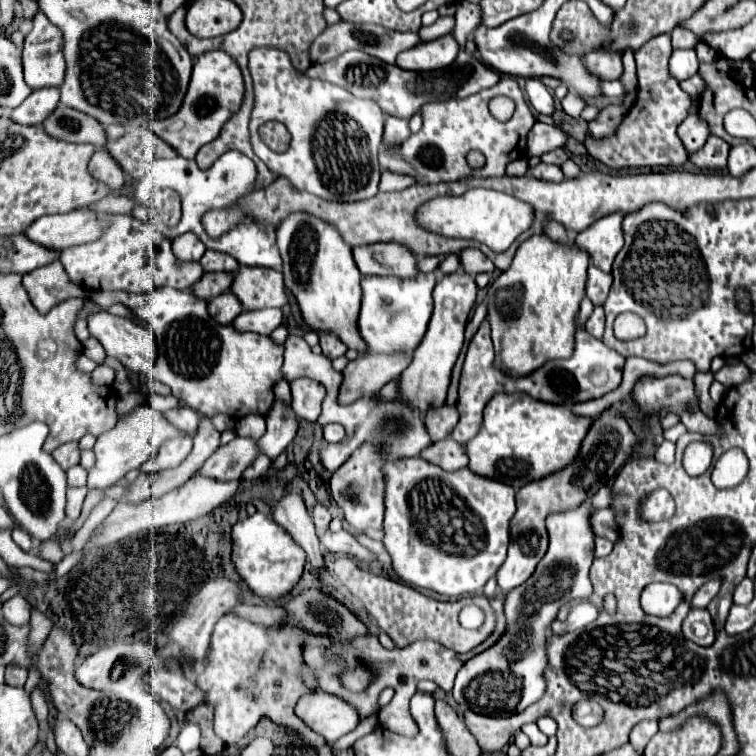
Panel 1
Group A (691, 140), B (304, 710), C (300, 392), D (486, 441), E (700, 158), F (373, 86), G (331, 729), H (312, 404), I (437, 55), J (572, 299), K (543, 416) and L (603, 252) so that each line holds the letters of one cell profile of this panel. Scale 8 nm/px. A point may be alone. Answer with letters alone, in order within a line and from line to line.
A
B G
C H
D K
E
F
I
J
L

